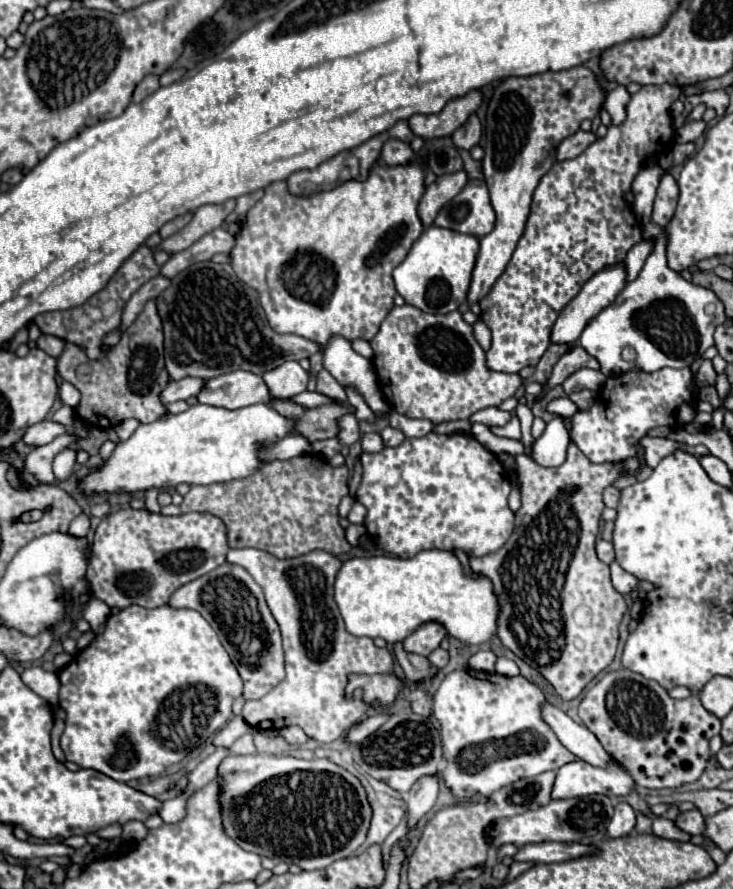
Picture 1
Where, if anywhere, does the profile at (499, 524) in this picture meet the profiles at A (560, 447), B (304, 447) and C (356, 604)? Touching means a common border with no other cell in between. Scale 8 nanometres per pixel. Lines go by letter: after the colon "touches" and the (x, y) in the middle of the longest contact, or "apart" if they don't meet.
A: apart
B: apart
C: touches (417, 553)

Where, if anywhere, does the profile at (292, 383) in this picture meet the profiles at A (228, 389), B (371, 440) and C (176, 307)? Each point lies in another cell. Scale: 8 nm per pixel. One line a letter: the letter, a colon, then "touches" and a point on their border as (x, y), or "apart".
A: touches (267, 387)
B: apart
C: touches (282, 363)

